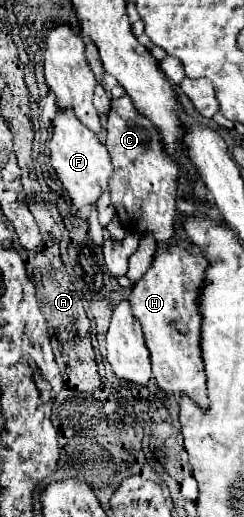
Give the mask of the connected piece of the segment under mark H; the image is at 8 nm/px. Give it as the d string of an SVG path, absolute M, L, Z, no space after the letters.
M164 250L154 258L144 278L134 284L128 296L132 314L142 326L146 346L152 356L152 376L156 378L158 388L178 398L190 398L204 412L208 410L208 394L200 350L202 314L196 302L200 298L206 268L208 260L204 256L190 254L190 260L184 262L184 256L178 250Z

